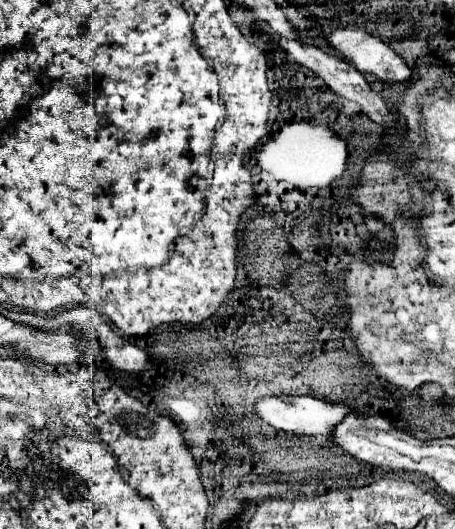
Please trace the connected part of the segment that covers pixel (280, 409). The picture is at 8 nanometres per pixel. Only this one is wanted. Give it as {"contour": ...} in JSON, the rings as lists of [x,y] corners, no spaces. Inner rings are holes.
{"contour":[[[276,396],[276,398],[268,398],[268,400],[260,400],[256,402],[256,412],[258,416],[268,422],[270,426],[278,428],[278,430],[286,430],[292,434],[306,434],[306,436],[322,436],[324,440],[330,442],[332,438],[332,430],[350,414],[352,408],[344,406],[344,404],[332,404],[332,402],[324,402],[318,400],[314,396]]]}

